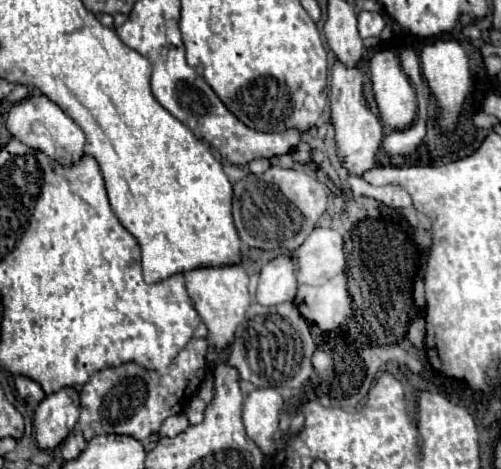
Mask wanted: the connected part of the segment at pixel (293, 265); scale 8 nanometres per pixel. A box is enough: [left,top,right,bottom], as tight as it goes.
[255,255,297,305]

